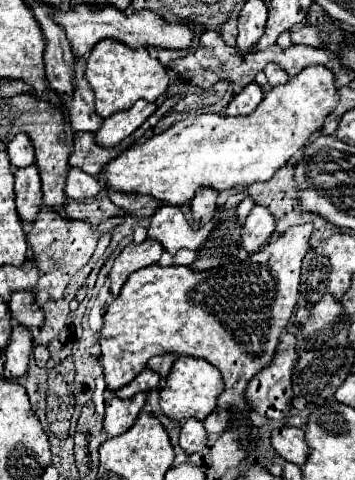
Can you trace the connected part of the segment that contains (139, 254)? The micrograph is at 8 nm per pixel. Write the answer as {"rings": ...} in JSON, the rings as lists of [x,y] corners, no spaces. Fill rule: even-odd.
{"rings":[[[145,239],[145,241],[139,243],[139,245],[135,245],[135,243],[127,245],[127,247],[119,253],[119,257],[115,259],[115,265],[113,265],[111,273],[109,273],[111,293],[117,297],[119,291],[121,291],[121,287],[123,287],[123,283],[127,281],[127,277],[129,277],[133,271],[137,271],[137,269],[141,269],[141,267],[145,267],[145,265],[157,263],[159,257],[161,257],[161,253],[163,253],[163,247],[161,247],[161,243],[157,243],[155,239]]]}

